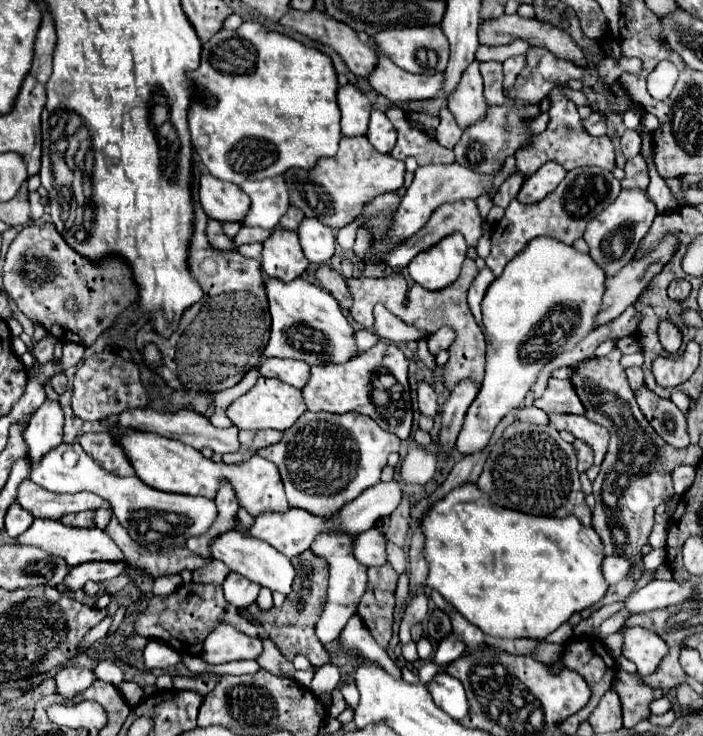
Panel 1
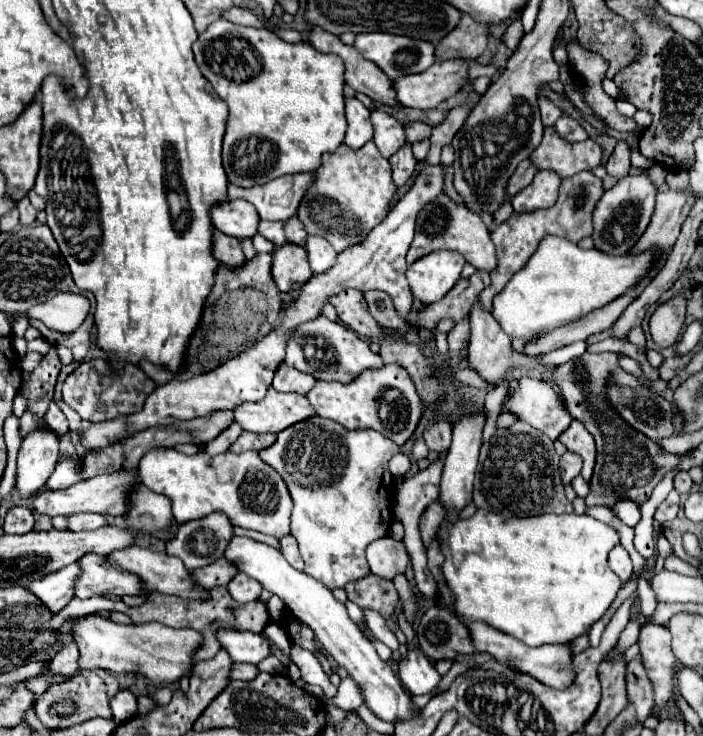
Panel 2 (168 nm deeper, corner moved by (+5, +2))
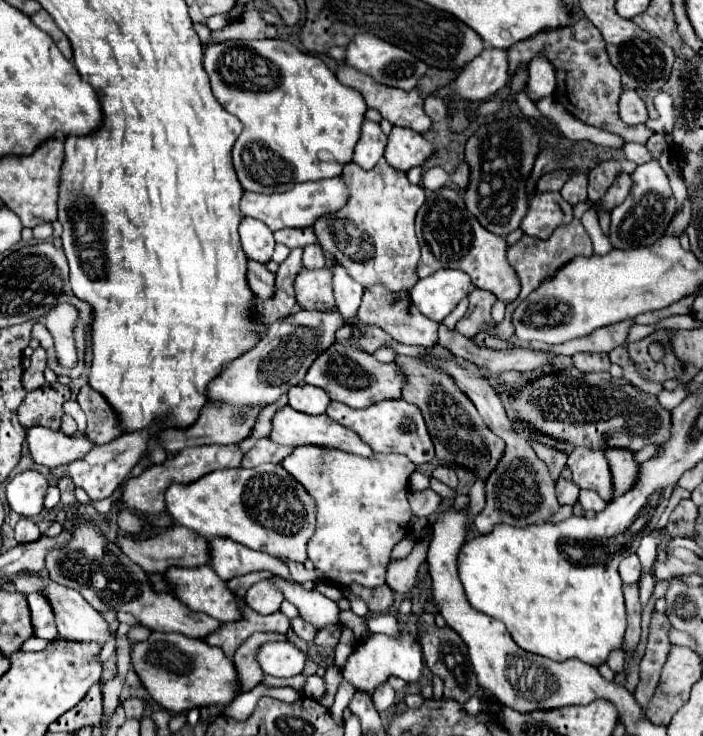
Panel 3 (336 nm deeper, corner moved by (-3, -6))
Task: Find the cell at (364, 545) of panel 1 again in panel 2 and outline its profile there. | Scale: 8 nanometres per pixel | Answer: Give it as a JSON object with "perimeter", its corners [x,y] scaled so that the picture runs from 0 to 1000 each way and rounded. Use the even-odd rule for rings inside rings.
{"perimeter":[[[543,730],[526,738],[521,746],[521,757],[526,765],[526,776],[552,789],[575,779],[580,770],[580,751],[575,738],[560,735],[558,730]]]}

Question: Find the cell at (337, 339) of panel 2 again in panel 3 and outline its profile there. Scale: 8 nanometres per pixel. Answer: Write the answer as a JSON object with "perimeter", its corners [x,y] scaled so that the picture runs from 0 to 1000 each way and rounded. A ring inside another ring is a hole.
{"perimeter":[[[475,466],[464,477],[458,477],[452,488],[441,496],[432,518],[438,523],[461,529],[472,545],[486,545],[495,553],[515,556],[541,542],[569,542],[569,526],[575,520],[575,512],[560,493],[538,493],[526,480],[518,480],[509,471]],[[541,529],[549,529],[552,534],[543,534]]]}

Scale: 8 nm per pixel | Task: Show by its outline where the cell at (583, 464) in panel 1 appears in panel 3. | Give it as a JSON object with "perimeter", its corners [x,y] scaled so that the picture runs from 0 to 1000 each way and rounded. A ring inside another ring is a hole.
{"perimeter":[[[797,648],[791,656],[791,670],[794,670],[797,686],[817,686],[822,681],[822,667],[825,667],[825,662],[817,654],[808,654],[802,648]]]}

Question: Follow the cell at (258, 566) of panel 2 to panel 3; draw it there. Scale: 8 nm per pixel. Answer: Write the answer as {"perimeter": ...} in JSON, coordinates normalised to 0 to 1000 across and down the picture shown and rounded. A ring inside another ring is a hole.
{"perimeter":[[[387,781],[381,787],[390,798],[395,798],[404,808],[404,814],[410,814],[413,819],[421,822],[427,838],[447,849],[452,857],[467,852],[467,849],[478,849],[486,855],[484,849],[484,825],[467,814],[464,808],[458,808],[452,800],[435,800],[430,792],[424,789],[410,789],[398,781]]]}

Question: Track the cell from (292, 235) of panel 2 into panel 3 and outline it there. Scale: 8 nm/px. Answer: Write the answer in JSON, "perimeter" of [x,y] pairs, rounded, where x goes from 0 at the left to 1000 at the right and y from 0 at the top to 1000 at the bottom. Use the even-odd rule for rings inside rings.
{"perimeter":[[[452,330],[447,333],[435,333],[432,336],[432,346],[430,346],[430,357],[438,365],[455,365],[464,363],[464,352],[461,352],[461,341]]]}

